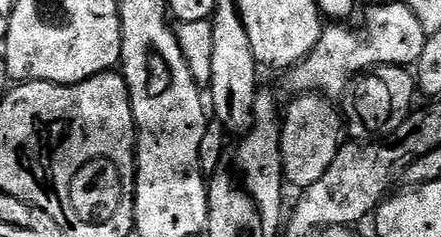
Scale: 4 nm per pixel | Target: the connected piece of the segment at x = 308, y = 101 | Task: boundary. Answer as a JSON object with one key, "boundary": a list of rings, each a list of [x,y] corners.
{"boundary":[[[302,92],[297,95],[298,99],[284,110],[284,121],[282,122],[282,169],[281,173],[286,174],[286,178],[292,185],[297,188],[305,188],[316,184],[316,180],[320,180],[324,176],[324,172],[328,172],[328,164],[332,164],[332,160],[336,156],[340,145],[338,139],[338,118],[340,122],[340,114],[333,110],[331,103],[323,98],[321,94],[313,92]]]}

